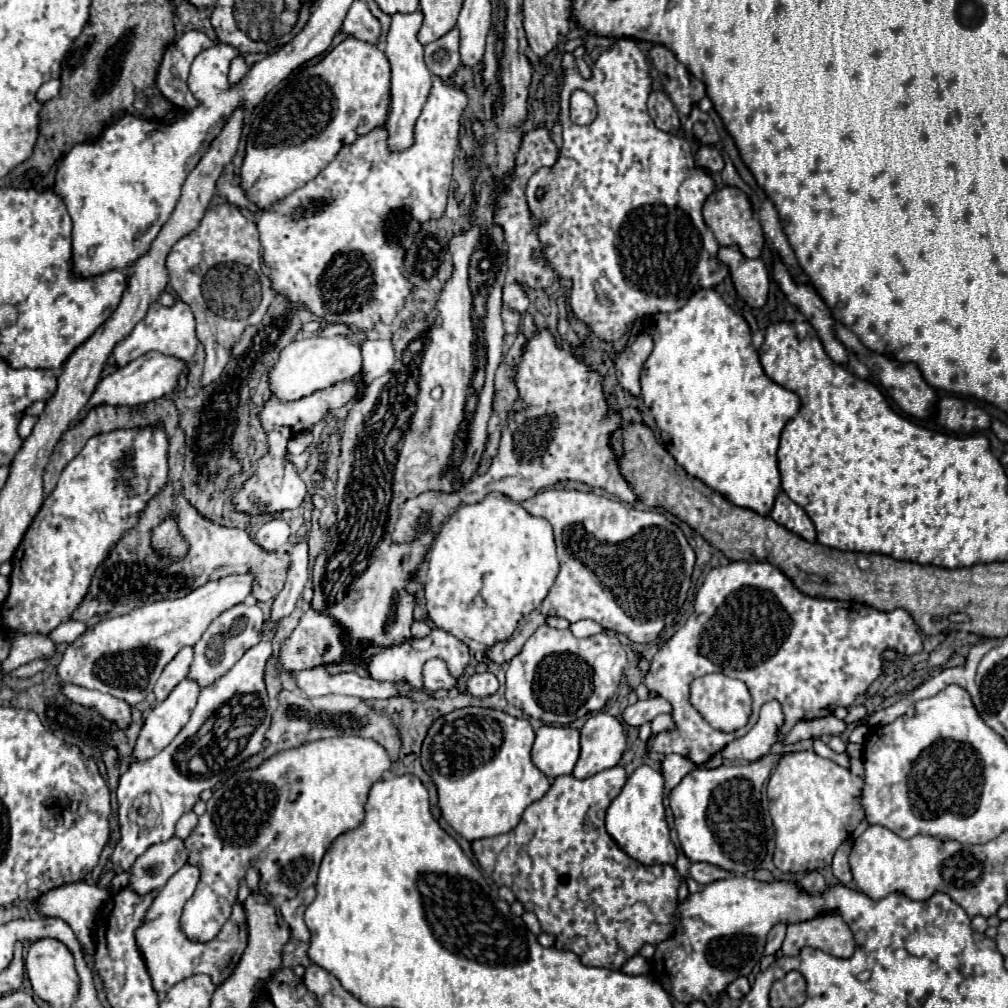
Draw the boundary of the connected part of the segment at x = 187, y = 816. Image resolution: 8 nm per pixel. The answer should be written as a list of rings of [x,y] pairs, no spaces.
[[[192,811],[184,813],[184,815],[180,817],[180,821],[176,823],[176,831],[174,831],[174,835],[176,835],[176,837],[180,837],[180,839],[186,839],[186,837],[190,835],[190,831],[194,829],[196,819],[198,819],[198,817],[196,817]]]

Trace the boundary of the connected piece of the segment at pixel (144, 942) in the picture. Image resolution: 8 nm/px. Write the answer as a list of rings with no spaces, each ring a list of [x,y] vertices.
[[[184,865],[180,871],[176,871],[168,879],[168,883],[156,893],[152,907],[148,907],[144,915],[144,923],[136,929],[136,945],[140,947],[140,955],[144,955],[144,965],[148,967],[152,987],[158,993],[160,991],[166,993],[178,981],[198,973],[208,975],[214,985],[220,985],[230,977],[230,973],[234,971],[246,949],[246,941],[248,941],[246,915],[242,903],[238,901],[234,903],[232,917],[226,921],[226,925],[222,927],[216,939],[212,939],[210,943],[192,943],[190,939],[184,937],[180,929],[180,915],[184,903],[192,897],[198,879],[200,879],[200,869],[194,865]]]

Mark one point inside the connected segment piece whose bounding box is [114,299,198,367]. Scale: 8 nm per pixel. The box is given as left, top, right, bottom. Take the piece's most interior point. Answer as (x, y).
(171, 330)

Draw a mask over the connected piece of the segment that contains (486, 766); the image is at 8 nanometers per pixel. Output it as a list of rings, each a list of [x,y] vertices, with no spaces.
[[[464,707],[430,725],[420,761],[438,789],[442,817],[456,833],[468,841],[508,833],[524,809],[550,789],[550,779],[530,759],[532,743],[534,729],[528,719],[516,719],[496,709]]]

